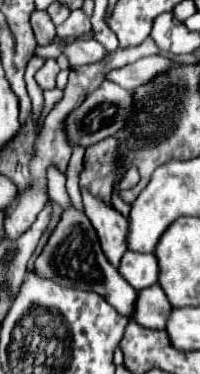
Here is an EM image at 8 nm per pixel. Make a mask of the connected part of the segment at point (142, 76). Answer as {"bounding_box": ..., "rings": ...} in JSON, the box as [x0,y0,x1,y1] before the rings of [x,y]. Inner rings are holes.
{"bounding_box":[106,55,176,89],"rings":[[[150,55],[144,57],[136,63],[124,65],[120,69],[114,69],[106,75],[106,79],[116,81],[120,87],[124,89],[136,89],[140,85],[146,85],[148,81],[154,81],[154,77],[158,77],[160,73],[166,73],[168,69],[172,69],[176,65],[176,61],[172,61],[170,57],[164,55]]]}

